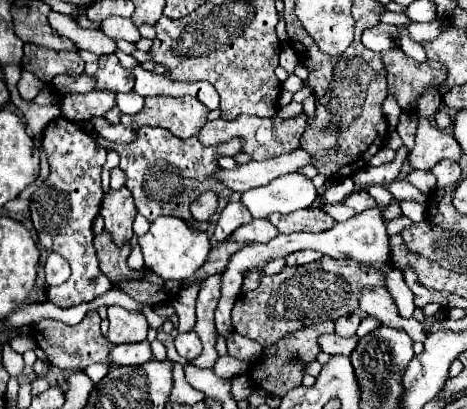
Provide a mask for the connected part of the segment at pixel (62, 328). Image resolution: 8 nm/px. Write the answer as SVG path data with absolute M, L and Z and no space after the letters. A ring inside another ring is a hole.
M88 311L86 317L74 327L64 325L54 319L42 319L40 323L36 323L32 327L32 335L34 335L36 343L40 345L40 349L46 353L48 361L58 369L84 371L92 363L110 363L108 353L110 353L112 343L108 343L108 339L100 333L100 317L96 311Z

